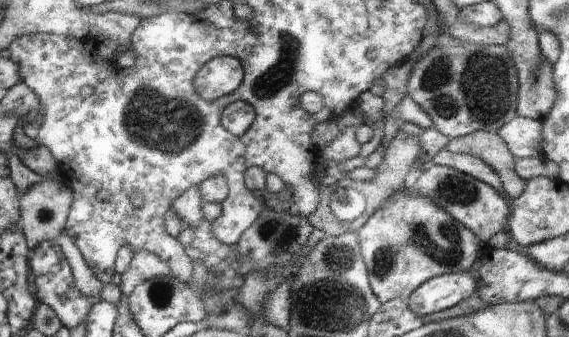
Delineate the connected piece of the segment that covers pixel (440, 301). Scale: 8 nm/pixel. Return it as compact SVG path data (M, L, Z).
M471 270L443 274L423 282L413 290L408 306L419 316L437 313L471 298L477 290L477 280Z

